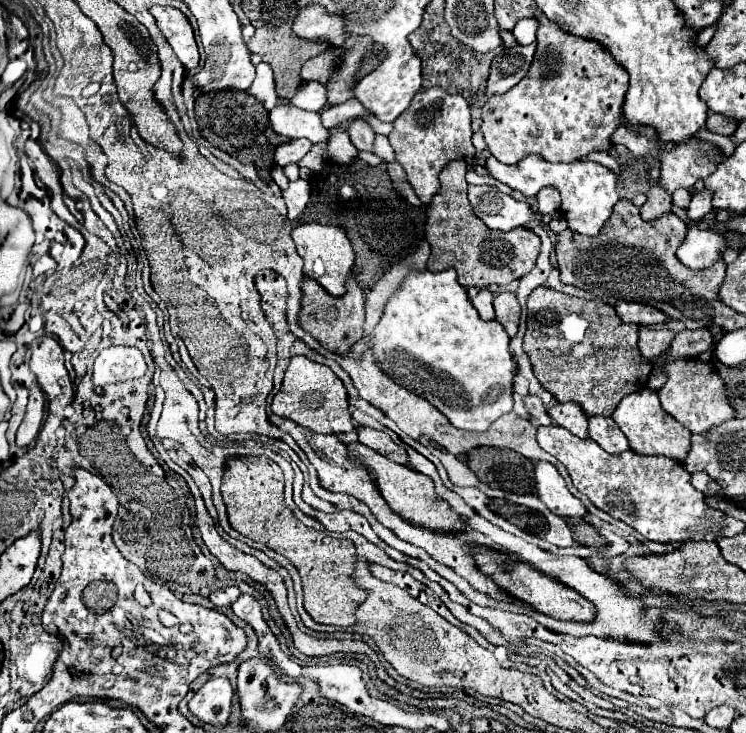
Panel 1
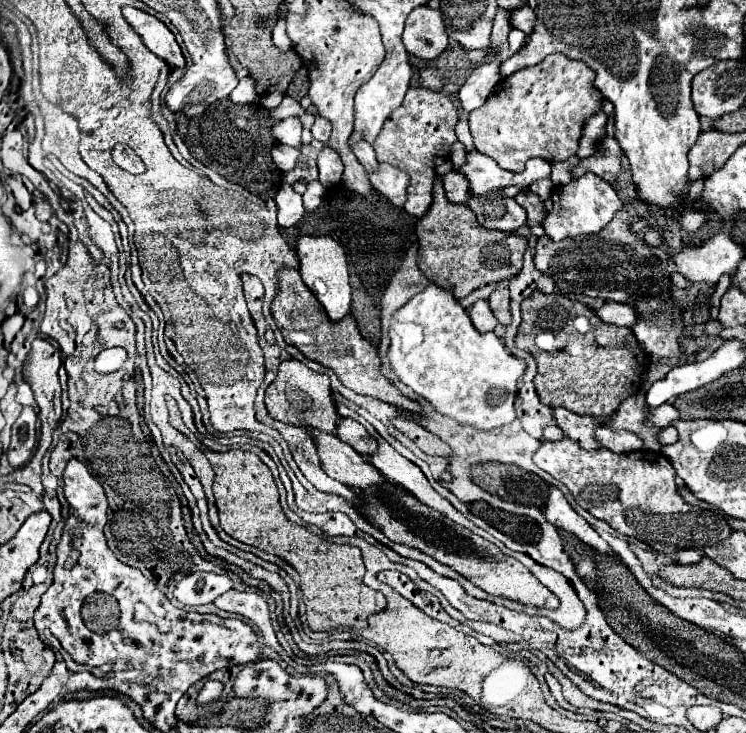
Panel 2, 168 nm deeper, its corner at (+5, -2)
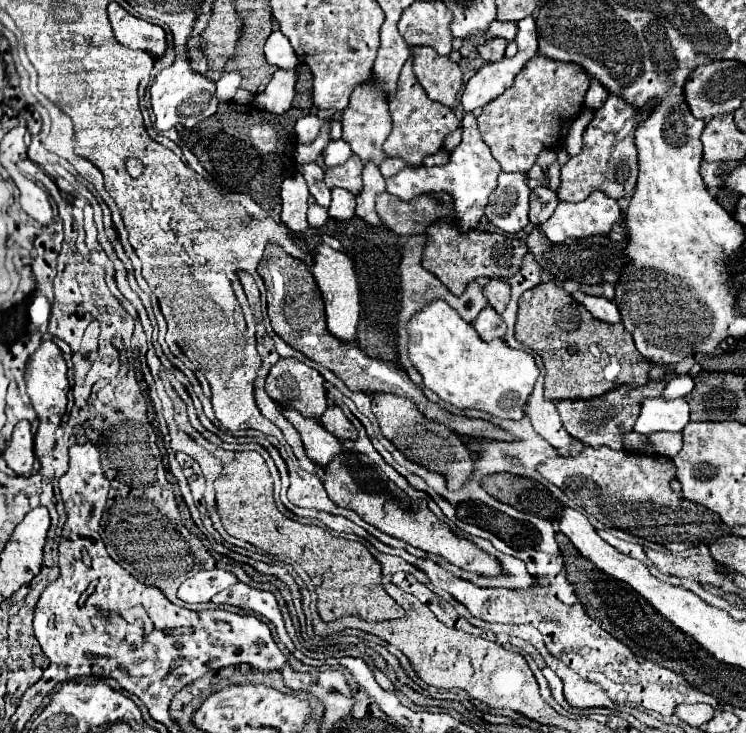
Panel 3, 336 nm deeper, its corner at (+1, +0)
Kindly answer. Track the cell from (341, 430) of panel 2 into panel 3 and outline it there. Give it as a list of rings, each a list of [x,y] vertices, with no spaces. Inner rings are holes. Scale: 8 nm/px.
[[[328,407],[326,413],[322,415],[320,421],[332,435],[336,435],[338,439],[350,439],[354,441],[358,437],[358,431],[354,429],[354,425],[350,423],[350,419],[342,413],[340,407]]]

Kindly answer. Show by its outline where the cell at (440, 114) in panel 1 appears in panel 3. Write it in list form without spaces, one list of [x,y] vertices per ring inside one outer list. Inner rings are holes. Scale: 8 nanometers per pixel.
[[[410,61],[404,65],[402,77],[398,81],[398,93],[390,101],[390,117],[392,117],[392,131],[382,145],[382,151],[386,153],[386,157],[404,159],[408,167],[414,167],[414,169],[422,167],[424,157],[434,155],[442,147],[446,135],[458,129],[458,119],[454,111],[442,103],[430,101],[430,97],[422,91],[422,85],[416,81],[412,73]]]

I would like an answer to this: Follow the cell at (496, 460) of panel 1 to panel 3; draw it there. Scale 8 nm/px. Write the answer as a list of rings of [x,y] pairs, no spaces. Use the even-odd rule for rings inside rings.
[[[492,473],[482,479],[482,489],[502,503],[508,503],[524,513],[538,513],[552,525],[558,523],[564,505],[540,483],[528,477],[510,473]]]

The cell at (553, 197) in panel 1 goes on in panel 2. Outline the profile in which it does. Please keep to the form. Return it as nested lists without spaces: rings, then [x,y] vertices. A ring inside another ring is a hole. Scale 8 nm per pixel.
[[[540,179],[534,185],[530,185],[528,189],[534,191],[536,195],[540,195],[540,199],[548,199],[550,193],[552,193],[552,181],[550,179]]]

